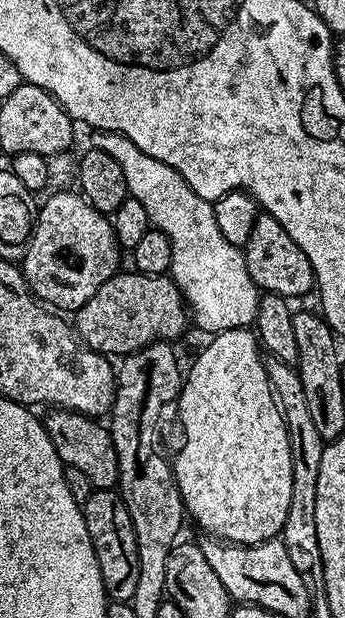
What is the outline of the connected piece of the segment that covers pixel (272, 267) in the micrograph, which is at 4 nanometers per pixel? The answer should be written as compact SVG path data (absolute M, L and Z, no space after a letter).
M259 212L244 252L248 275L252 275L252 283L262 293L275 293L287 299L295 299L315 288L314 268L312 263L308 263L308 255L296 247L296 239L284 231L282 224L271 213Z

